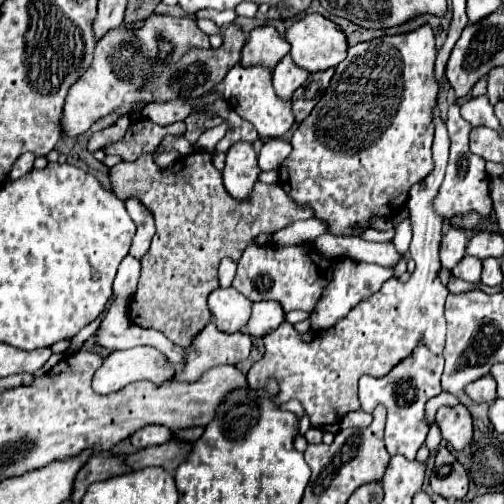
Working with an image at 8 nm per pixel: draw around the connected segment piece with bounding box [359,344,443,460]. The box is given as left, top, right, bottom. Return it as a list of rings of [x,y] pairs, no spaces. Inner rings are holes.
[[[419,344],[411,356],[403,358],[387,376],[375,380],[373,376],[363,376],[359,380],[359,400],[361,410],[373,412],[377,404],[387,408],[387,424],[385,424],[385,446],[395,454],[403,454],[405,458],[413,460],[419,446],[425,442],[429,432],[429,422],[425,418],[425,404],[429,398],[441,392],[441,374],[443,374],[443,358],[435,356],[425,344]]]

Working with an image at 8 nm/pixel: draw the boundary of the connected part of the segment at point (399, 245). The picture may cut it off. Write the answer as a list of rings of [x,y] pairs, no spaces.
[[[405,218],[401,224],[395,226],[393,244],[395,244],[395,248],[397,248],[401,254],[409,250],[409,244],[411,244],[411,220],[409,220],[409,218]]]

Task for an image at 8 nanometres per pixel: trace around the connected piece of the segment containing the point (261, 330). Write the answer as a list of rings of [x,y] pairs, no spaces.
[[[255,302],[251,318],[247,322],[247,332],[251,336],[265,336],[281,326],[285,320],[285,312],[279,302]]]

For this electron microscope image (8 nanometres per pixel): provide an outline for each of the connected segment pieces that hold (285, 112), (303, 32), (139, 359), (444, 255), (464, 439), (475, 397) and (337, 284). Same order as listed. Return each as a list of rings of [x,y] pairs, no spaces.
[[[233,66],[227,72],[222,81],[223,97],[233,106],[233,110],[245,121],[253,124],[260,137],[279,138],[289,132],[293,126],[293,114],[291,114],[291,102],[281,100],[271,84],[271,72],[261,66]]]
[[[307,14],[301,20],[297,20],[289,30],[287,30],[287,42],[291,44],[291,58],[299,68],[305,68],[307,72],[323,72],[331,66],[337,66],[341,60],[347,56],[347,38],[343,30],[323,18],[321,14]]]
[[[151,346],[115,350],[97,368],[93,376],[93,390],[97,394],[111,394],[137,380],[151,380],[161,384],[171,380],[173,374],[175,368],[169,364],[169,360]]]
[[[451,228],[445,232],[441,242],[441,264],[445,268],[453,268],[455,264],[459,264],[459,260],[463,260],[467,252],[467,240],[469,236],[463,230]]]
[[[441,406],[435,422],[441,428],[441,436],[451,442],[455,450],[463,450],[473,442],[473,416],[467,406]]]
[[[491,374],[475,380],[473,384],[467,384],[465,392],[469,394],[469,398],[473,402],[487,402],[491,404],[495,398],[497,398],[497,392],[495,392],[495,380]]]
[[[349,258],[347,260],[339,260],[339,264],[335,266],[335,276],[333,282],[325,288],[317,308],[311,312],[311,328],[313,330],[325,330],[331,328],[333,324],[337,324],[343,316],[347,316],[347,312],[365,296],[377,292],[381,288],[381,284],[385,280],[389,280],[393,276],[393,268],[377,268],[371,264],[355,264]]]

